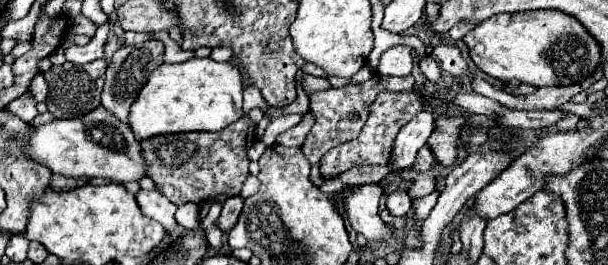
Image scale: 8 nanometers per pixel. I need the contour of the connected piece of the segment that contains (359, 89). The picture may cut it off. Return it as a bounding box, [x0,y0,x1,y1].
[302,75,414,187]

